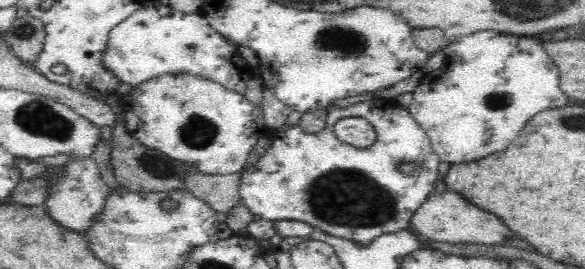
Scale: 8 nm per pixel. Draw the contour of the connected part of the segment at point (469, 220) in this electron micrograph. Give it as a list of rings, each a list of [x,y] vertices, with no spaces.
[[[453,190],[432,192],[426,199],[417,210],[413,211],[413,218],[410,218],[411,232],[417,232],[431,240],[450,242],[452,246],[458,242],[501,244],[505,238],[511,236],[511,232],[495,214],[481,210],[479,206],[467,202],[461,194]]]

